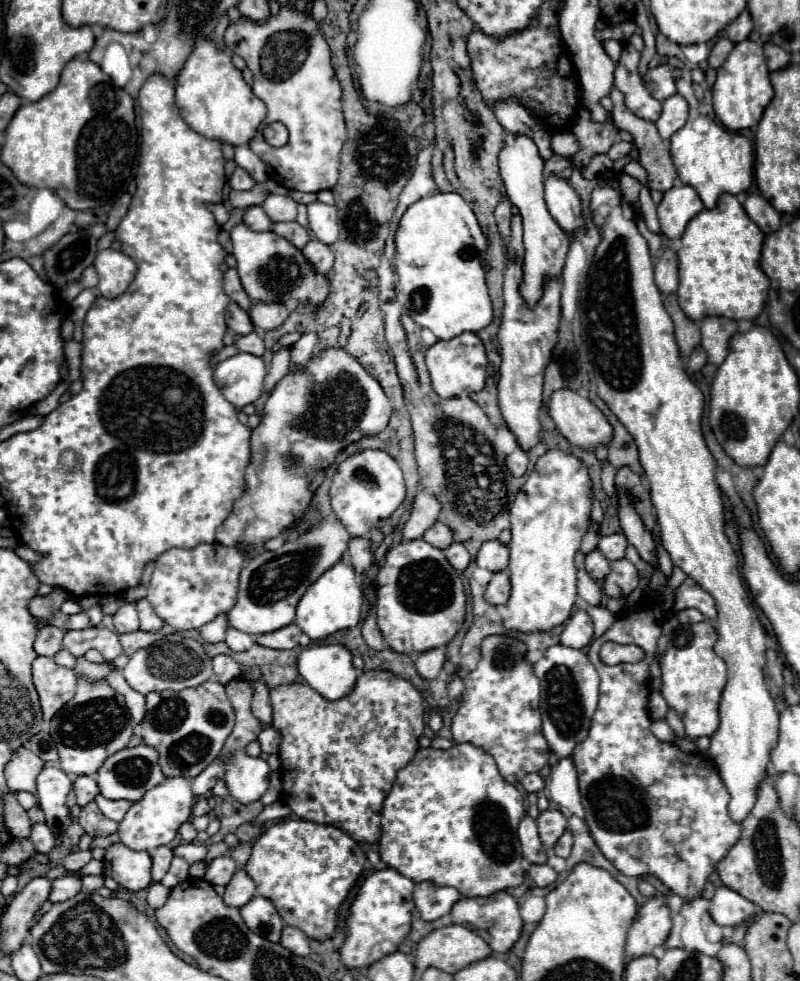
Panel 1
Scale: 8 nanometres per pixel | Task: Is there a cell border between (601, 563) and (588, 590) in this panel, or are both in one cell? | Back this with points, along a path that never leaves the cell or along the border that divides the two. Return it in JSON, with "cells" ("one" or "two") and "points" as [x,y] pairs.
{"cells":"two","points":[[586,555],[586,571],[589,573],[589,576],[591,578],[594,578],[596,581]]}

